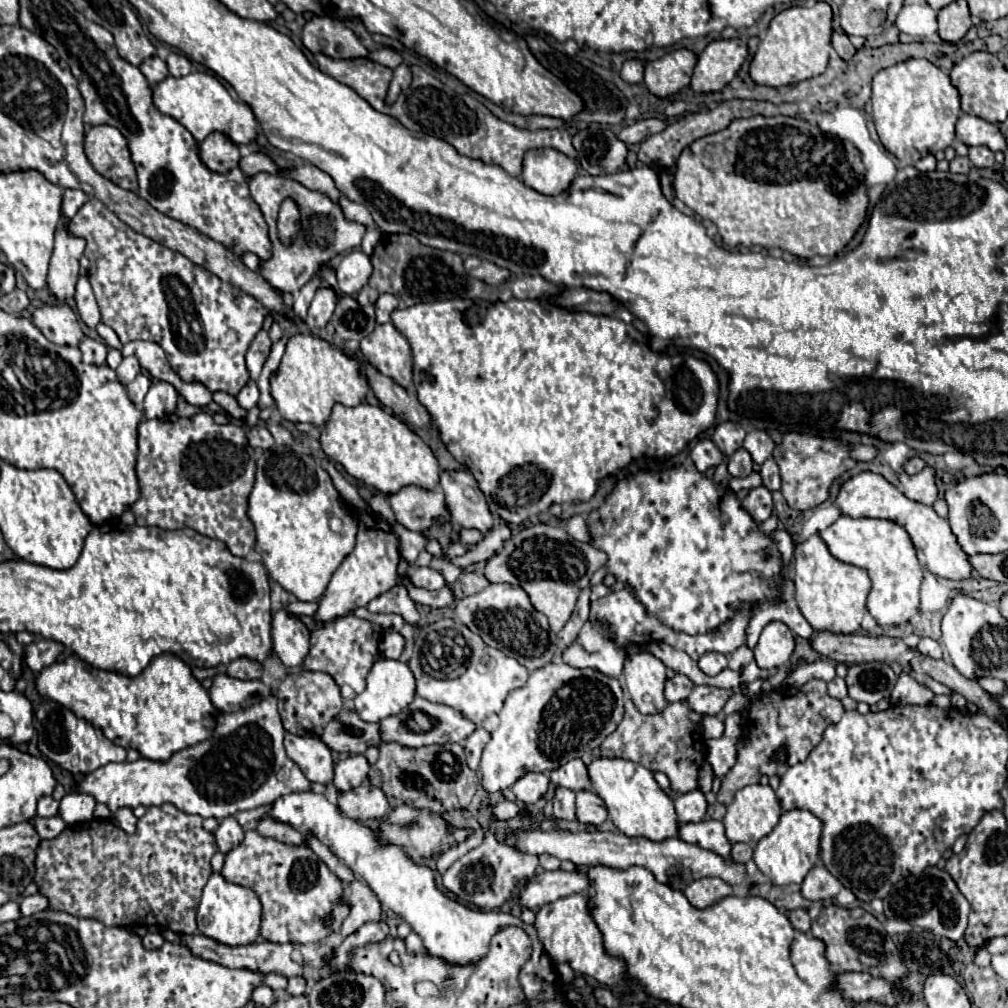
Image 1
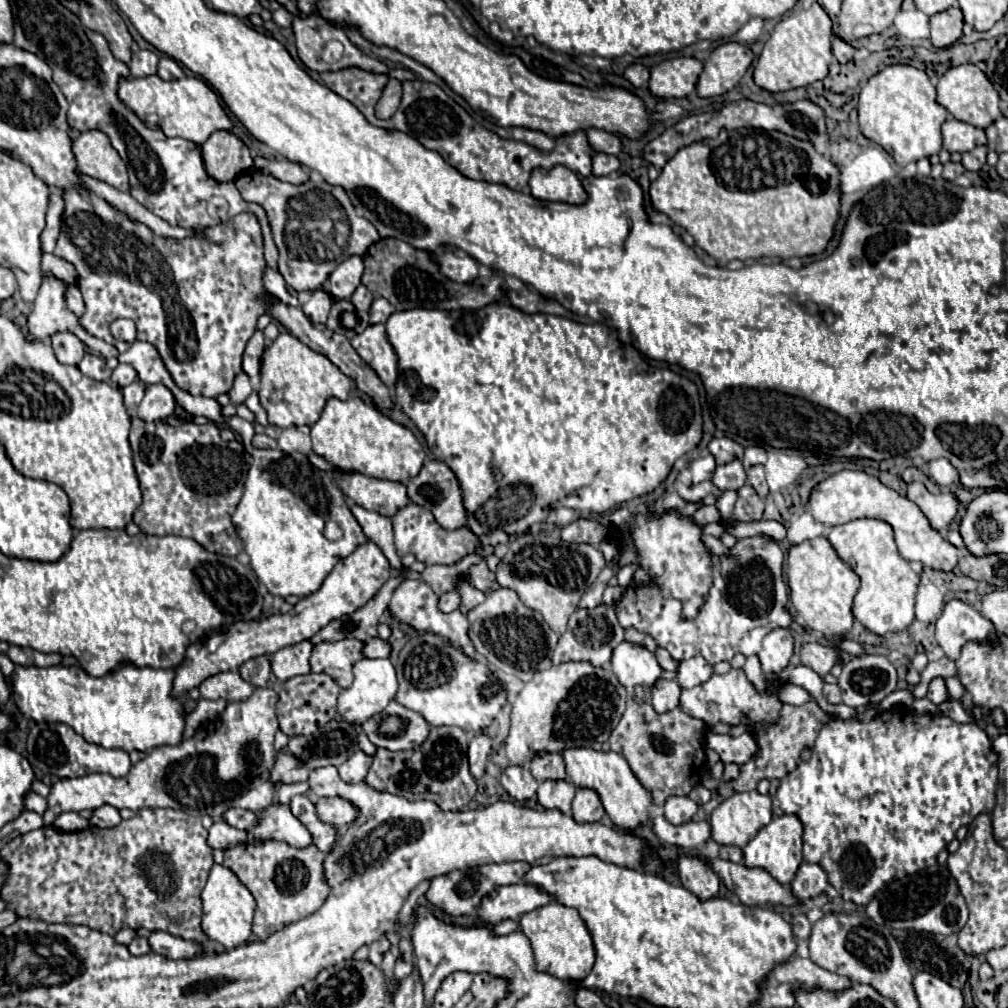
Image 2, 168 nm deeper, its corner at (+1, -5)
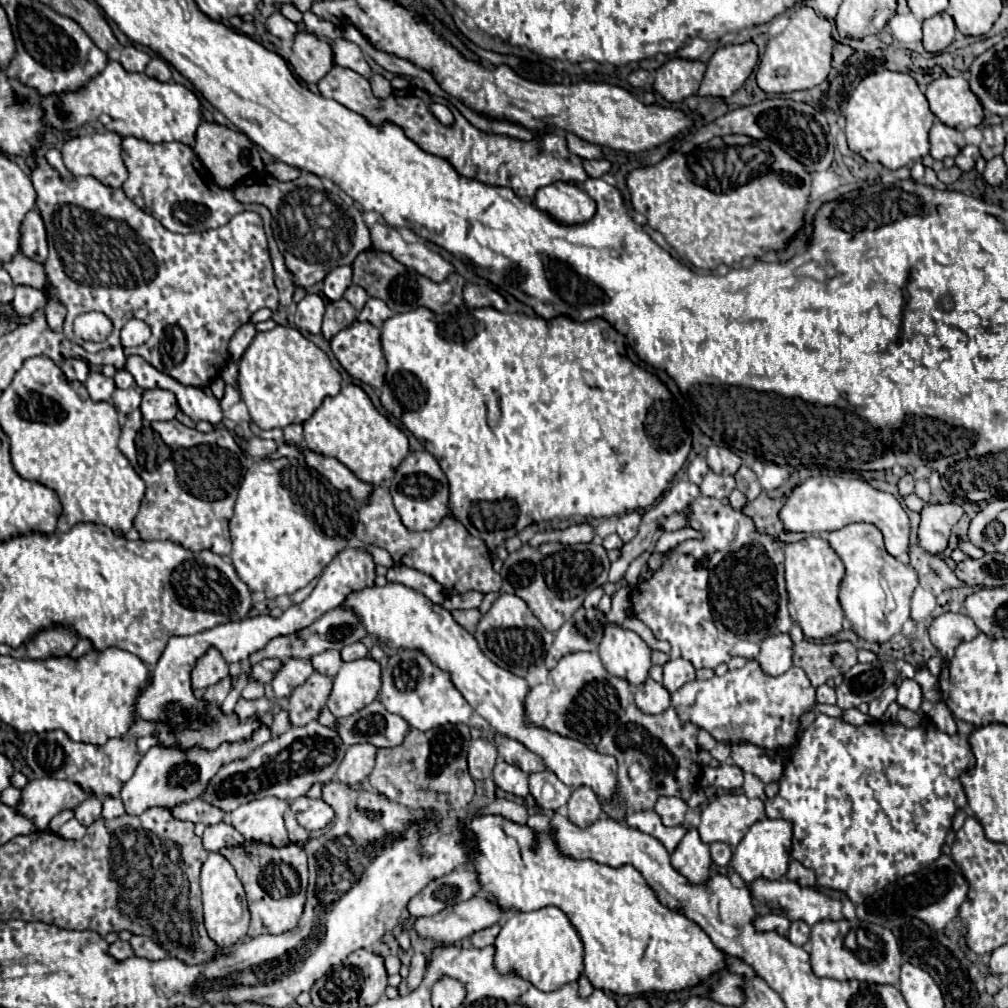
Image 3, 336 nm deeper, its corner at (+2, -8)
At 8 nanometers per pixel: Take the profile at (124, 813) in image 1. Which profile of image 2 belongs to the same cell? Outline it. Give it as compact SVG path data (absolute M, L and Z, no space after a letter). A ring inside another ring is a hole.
M105 804L105 806L97 808L97 810L93 810L93 818L89 822L99 826L99 828L115 828L121 822L121 816L119 816L117 808Z

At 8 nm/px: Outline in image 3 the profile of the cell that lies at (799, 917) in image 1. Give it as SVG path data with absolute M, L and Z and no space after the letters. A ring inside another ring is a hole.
M792 921L790 929L788 929L788 939L794 945L800 945L800 947L806 945L810 939L810 927L804 921Z

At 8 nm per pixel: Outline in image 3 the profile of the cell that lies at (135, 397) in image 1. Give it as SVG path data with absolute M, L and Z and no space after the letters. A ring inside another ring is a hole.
M116 389L112 395L112 403L118 413L130 413L140 407L140 391L138 389Z

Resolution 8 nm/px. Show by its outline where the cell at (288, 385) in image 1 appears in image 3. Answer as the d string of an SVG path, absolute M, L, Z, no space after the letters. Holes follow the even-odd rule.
M276 325L272 331L256 333L250 347L244 351L238 363L238 391L242 401L248 407L250 421L256 423L260 429L274 429L286 427L290 423L304 423L310 415L322 405L324 397L334 397L340 391L340 373L332 367L326 353L316 347L310 339L306 339L300 331L292 327Z

